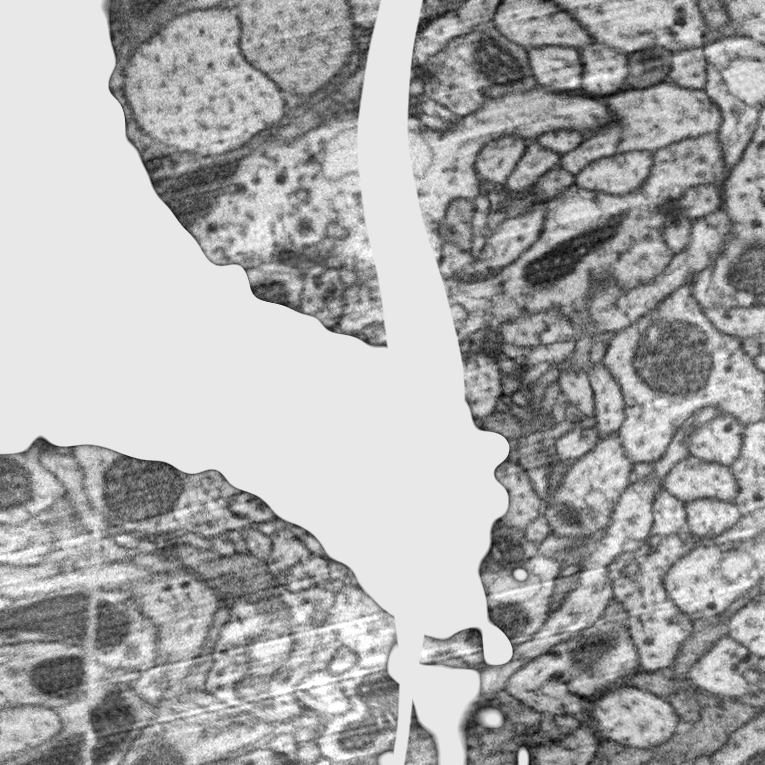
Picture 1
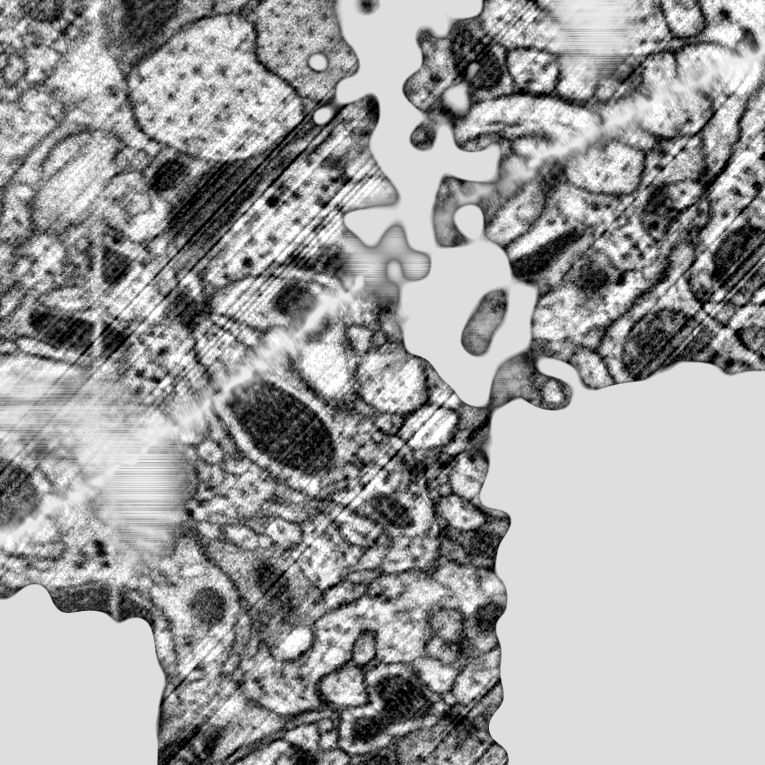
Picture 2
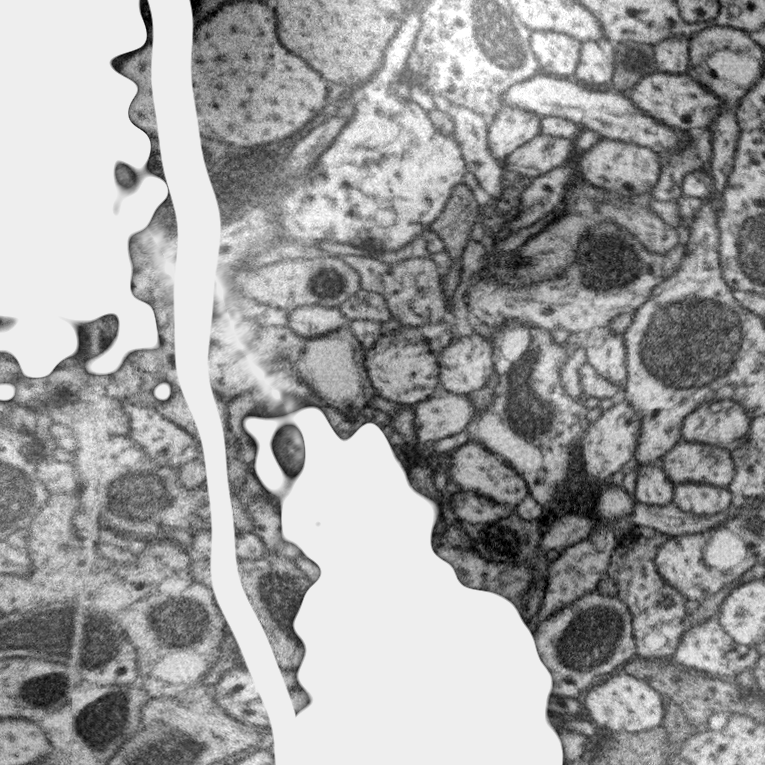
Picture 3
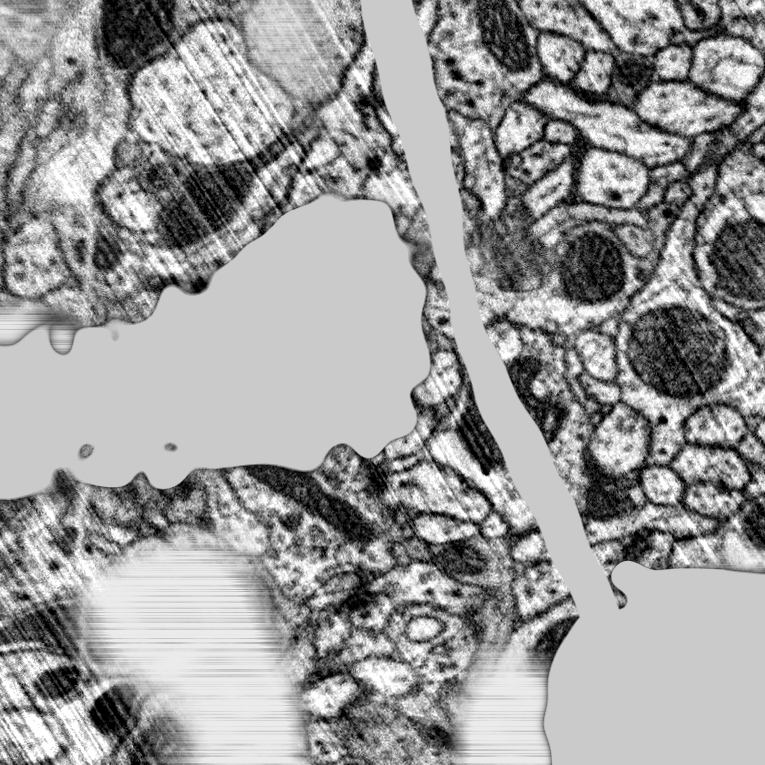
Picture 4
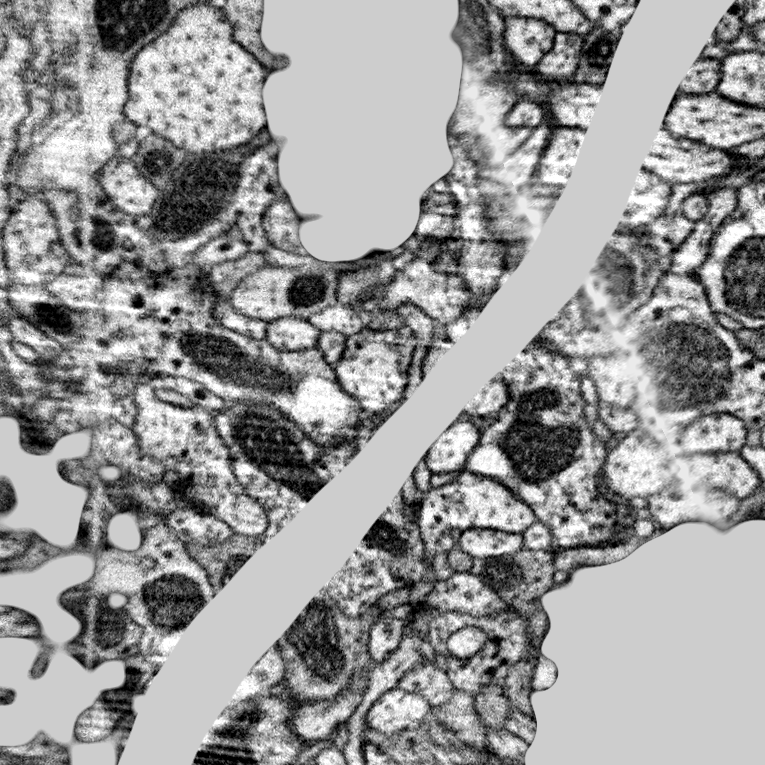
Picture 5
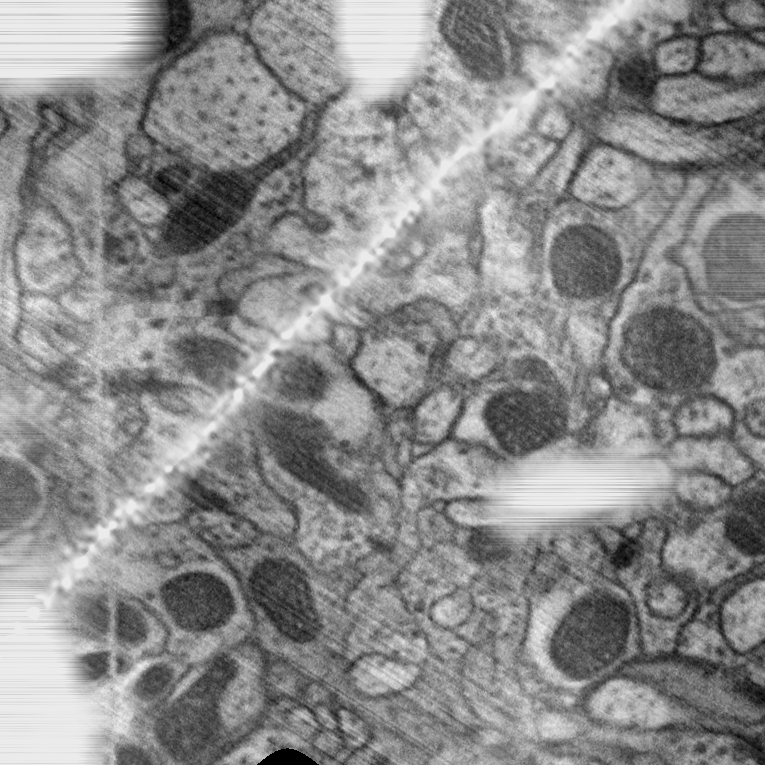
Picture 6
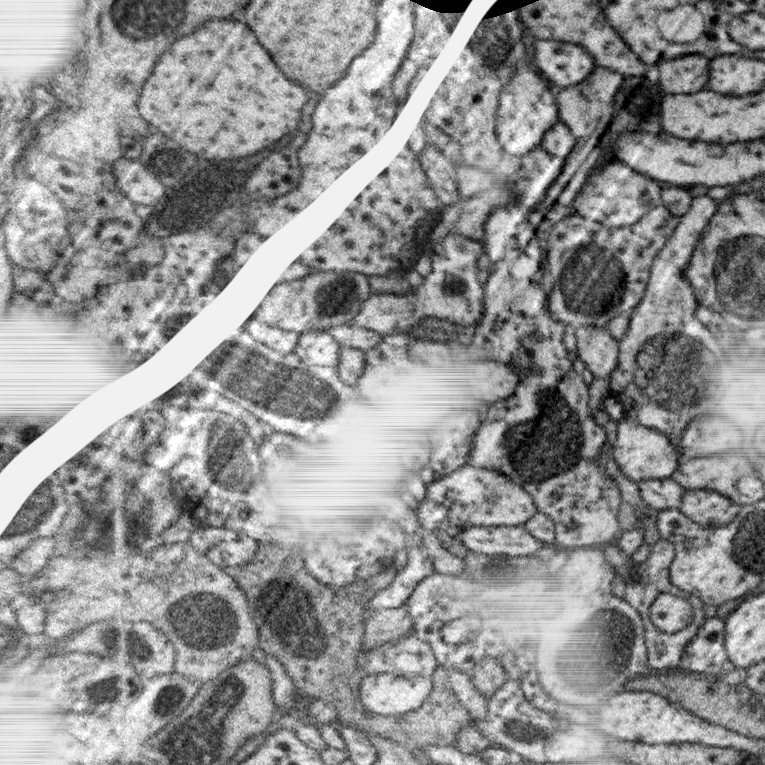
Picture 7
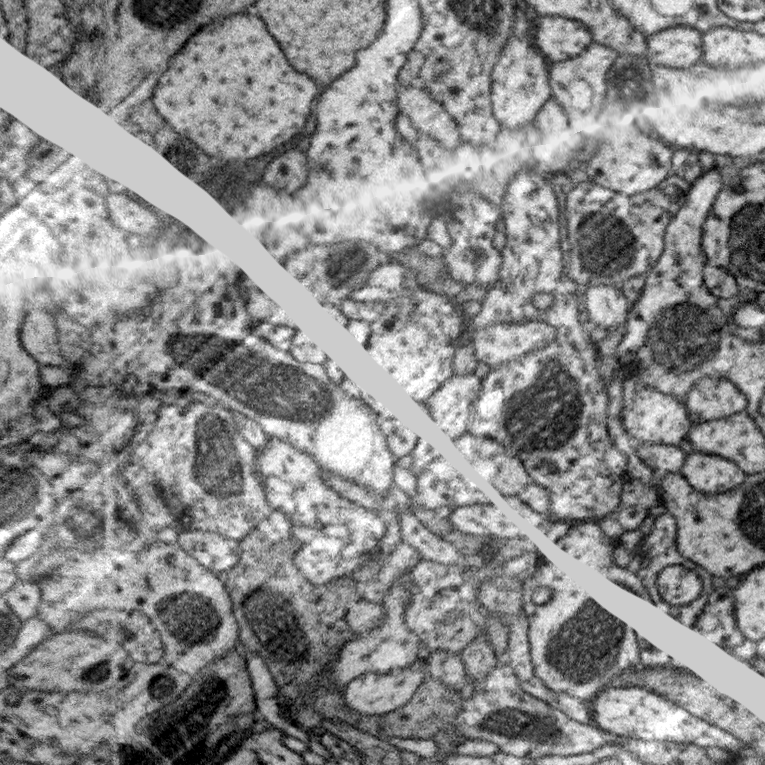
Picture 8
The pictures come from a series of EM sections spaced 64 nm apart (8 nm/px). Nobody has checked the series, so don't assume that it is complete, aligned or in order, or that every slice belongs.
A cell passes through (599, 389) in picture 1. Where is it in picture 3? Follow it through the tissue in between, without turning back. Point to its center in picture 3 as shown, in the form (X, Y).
(606, 351)

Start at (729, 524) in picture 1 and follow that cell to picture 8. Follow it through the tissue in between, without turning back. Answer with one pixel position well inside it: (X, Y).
(709, 473)

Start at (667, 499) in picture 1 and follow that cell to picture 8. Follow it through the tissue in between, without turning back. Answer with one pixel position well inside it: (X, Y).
(671, 460)

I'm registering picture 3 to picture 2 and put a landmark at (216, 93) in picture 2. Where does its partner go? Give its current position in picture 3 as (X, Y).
(239, 76)

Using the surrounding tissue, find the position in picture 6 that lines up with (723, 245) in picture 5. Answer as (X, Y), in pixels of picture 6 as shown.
(702, 225)

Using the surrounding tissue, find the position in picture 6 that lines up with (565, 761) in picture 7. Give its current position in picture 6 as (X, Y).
(559, 742)

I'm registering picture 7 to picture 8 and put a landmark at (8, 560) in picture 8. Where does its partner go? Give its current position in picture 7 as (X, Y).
(16, 572)

